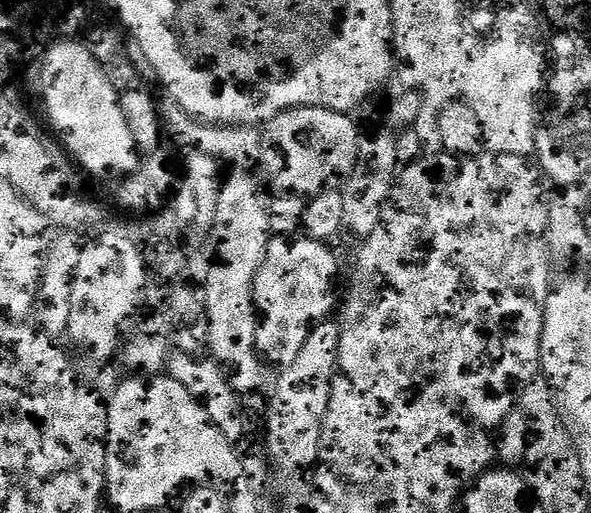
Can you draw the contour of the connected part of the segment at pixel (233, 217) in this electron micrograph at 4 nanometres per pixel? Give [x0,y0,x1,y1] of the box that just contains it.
[203,166,269,397]

